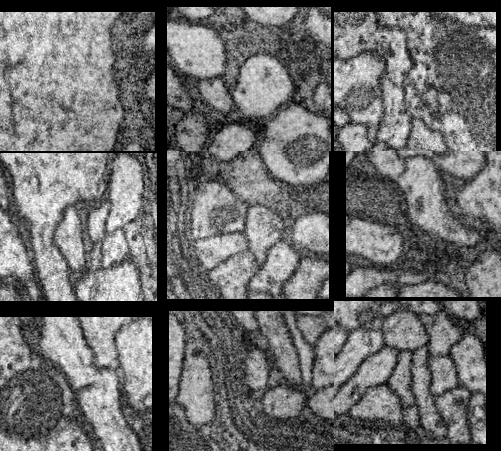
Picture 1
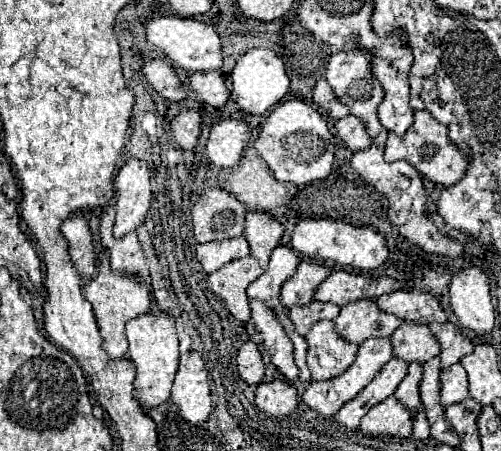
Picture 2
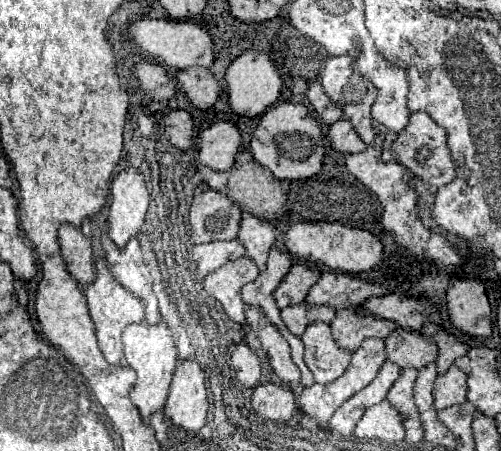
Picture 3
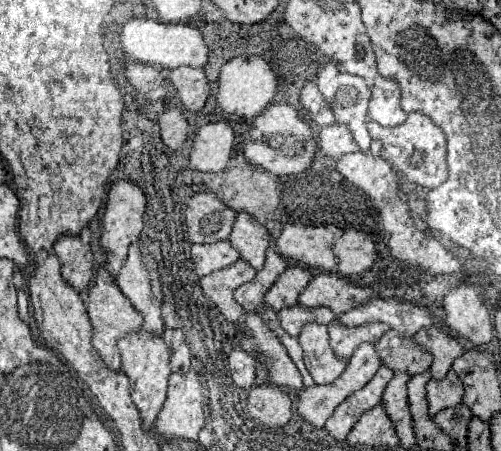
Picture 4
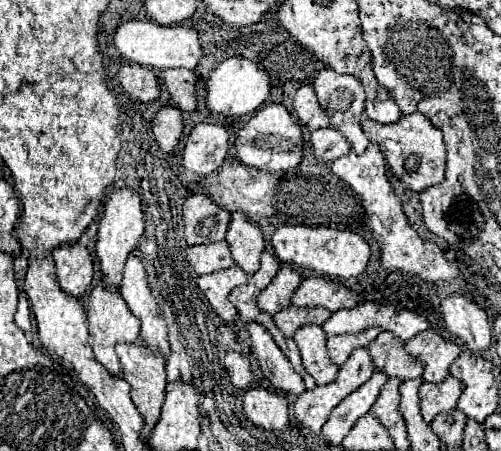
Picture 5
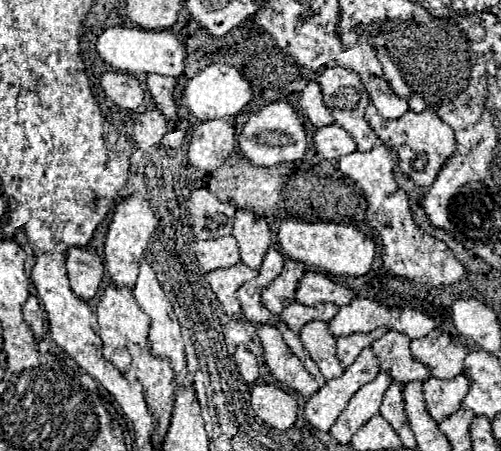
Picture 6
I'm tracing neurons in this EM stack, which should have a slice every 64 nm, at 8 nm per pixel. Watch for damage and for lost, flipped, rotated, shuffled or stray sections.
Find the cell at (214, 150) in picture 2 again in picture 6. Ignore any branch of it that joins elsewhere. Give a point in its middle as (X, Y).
(212, 142)

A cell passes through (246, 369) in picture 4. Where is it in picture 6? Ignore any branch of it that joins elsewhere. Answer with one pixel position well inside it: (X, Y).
(248, 364)

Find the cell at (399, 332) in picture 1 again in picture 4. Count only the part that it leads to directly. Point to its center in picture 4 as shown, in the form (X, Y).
(397, 353)

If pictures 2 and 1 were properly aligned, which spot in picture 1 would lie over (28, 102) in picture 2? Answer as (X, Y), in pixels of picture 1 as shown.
(15, 114)

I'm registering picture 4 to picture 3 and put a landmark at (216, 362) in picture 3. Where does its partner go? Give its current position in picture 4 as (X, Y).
(216, 362)

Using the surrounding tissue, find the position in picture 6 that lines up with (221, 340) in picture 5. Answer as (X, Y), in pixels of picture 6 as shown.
(233, 335)

